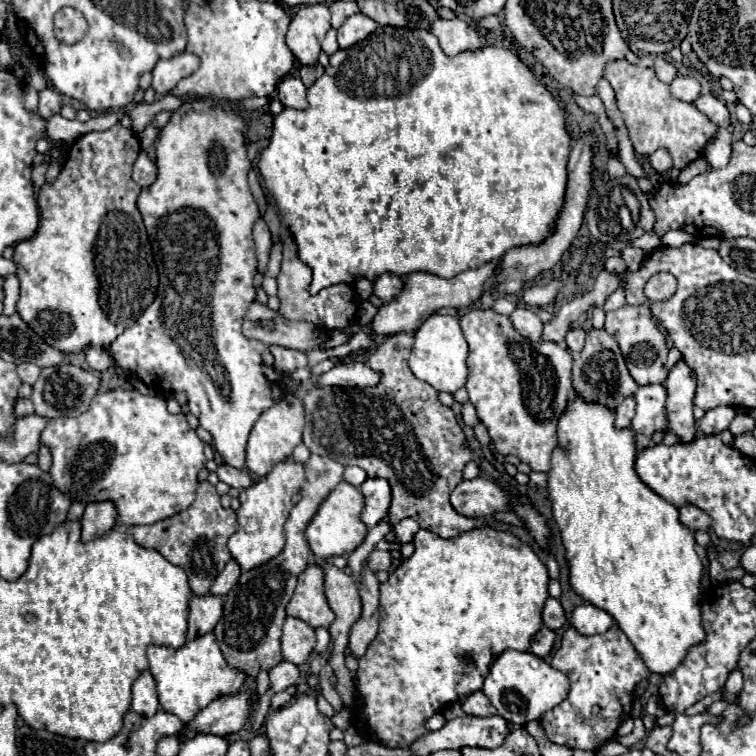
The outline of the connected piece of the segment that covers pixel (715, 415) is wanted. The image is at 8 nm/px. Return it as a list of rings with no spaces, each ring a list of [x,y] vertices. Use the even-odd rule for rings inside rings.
[[[716,407],[716,409],[706,411],[706,415],[698,421],[698,427],[704,435],[718,435],[720,431],[728,429],[734,415],[736,411],[732,407]]]

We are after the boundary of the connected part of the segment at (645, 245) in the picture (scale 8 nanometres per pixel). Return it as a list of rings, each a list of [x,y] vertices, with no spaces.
[[[652,231],[652,233],[644,233],[644,237],[638,237],[636,241],[628,241],[628,245],[632,245],[632,247],[640,247],[640,249],[644,249],[644,251],[648,253],[648,251],[658,249],[658,247],[662,245],[662,239]]]

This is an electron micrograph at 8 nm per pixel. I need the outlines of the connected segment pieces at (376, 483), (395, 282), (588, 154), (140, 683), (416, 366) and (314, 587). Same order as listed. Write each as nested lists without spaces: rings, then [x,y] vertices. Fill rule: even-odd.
[[[374,477],[374,479],[366,479],[360,489],[362,489],[364,499],[366,499],[366,507],[362,511],[362,521],[368,527],[374,527],[388,513],[390,497],[392,497],[390,495],[390,485],[388,485],[388,481],[384,481],[380,477]]]
[[[384,273],[374,283],[374,295],[378,295],[382,299],[382,303],[388,303],[400,295],[402,287],[404,287],[404,281],[398,275]]]
[[[582,137],[578,139],[574,145],[572,145],[572,151],[570,151],[570,159],[568,159],[568,185],[566,185],[566,195],[564,195],[564,205],[562,205],[562,211],[560,211],[560,217],[556,219],[556,225],[552,229],[552,233],[540,243],[540,245],[520,245],[516,249],[510,249],[502,261],[502,269],[500,273],[494,277],[494,283],[496,283],[496,291],[498,293],[520,293],[524,289],[524,285],[528,285],[538,273],[546,271],[546,269],[552,269],[562,253],[570,247],[572,239],[578,235],[580,231],[580,225],[582,225],[582,215],[584,215],[584,209],[586,209],[586,203],[588,203],[588,193],[590,193],[590,171],[592,171],[592,137]]]
[[[144,671],[134,687],[132,687],[132,711],[140,713],[144,717],[152,717],[158,711],[158,693],[156,693],[156,683],[148,671]]]
[[[432,315],[422,323],[420,329],[416,329],[416,339],[410,355],[410,369],[418,379],[430,383],[436,391],[456,393],[466,385],[468,379],[466,359],[468,359],[468,343],[456,317]]]
[[[310,563],[308,569],[298,577],[298,585],[286,607],[286,613],[290,617],[302,619],[314,629],[328,629],[334,621],[334,611],[324,597],[324,573],[316,563]]]

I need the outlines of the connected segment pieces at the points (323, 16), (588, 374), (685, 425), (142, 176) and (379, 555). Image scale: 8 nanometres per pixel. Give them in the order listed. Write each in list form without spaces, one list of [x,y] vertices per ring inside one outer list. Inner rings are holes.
[[[304,5],[292,17],[286,33],[286,45],[302,65],[316,65],[322,39],[330,29],[330,11],[326,5]]]
[[[592,329],[586,335],[586,345],[582,353],[576,357],[572,367],[572,385],[584,401],[600,403],[612,411],[616,409],[616,405],[620,405],[620,401],[624,401],[624,397],[634,397],[638,389],[636,381],[630,377],[626,369],[626,363],[616,339],[610,337],[606,331],[598,331],[598,329]]]
[[[680,361],[668,373],[664,387],[668,391],[668,399],[666,399],[668,429],[666,429],[666,433],[674,433],[680,441],[688,443],[696,435],[696,425],[694,425],[694,417],[692,417],[696,375],[684,361]]]
[[[142,151],[134,163],[134,171],[132,171],[132,179],[140,185],[140,187],[148,187],[154,179],[156,179],[156,165],[148,159],[148,155]]]
[[[374,551],[370,557],[368,557],[368,567],[372,571],[382,571],[382,569],[390,569],[392,565],[392,555],[390,551]]]

